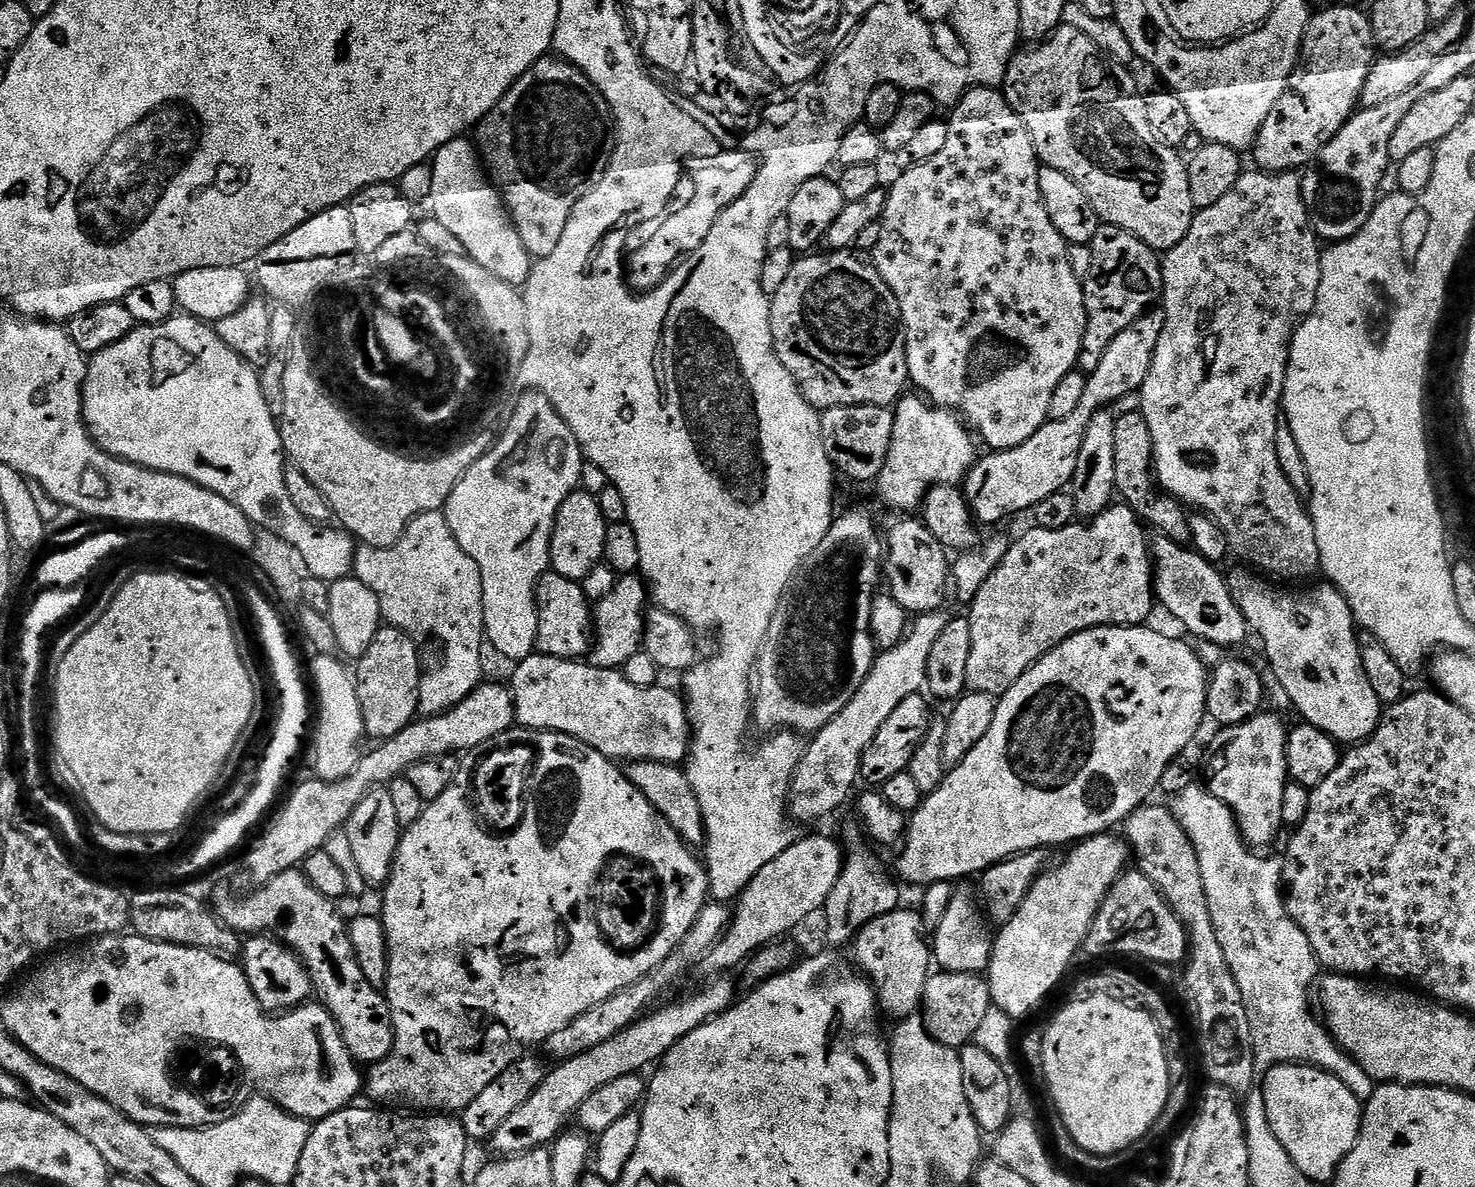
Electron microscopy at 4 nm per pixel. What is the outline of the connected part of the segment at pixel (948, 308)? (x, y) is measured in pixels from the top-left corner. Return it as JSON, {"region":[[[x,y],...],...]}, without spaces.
{"region":[[[996,86],[970,89],[951,112],[952,120],[947,121],[946,147],[936,157],[930,158],[930,162],[905,169],[892,188],[889,187],[883,215],[885,220],[881,223],[882,238],[879,240],[874,263],[879,276],[890,286],[894,298],[898,298],[898,306],[902,310],[904,333],[908,339],[906,356],[911,387],[935,407],[949,409],[963,417],[969,429],[981,441],[984,439],[989,444],[989,449],[1003,450],[1022,446],[1022,442],[1026,442],[1026,438],[1030,438],[1034,430],[1038,430],[1049,420],[1050,398],[1054,398],[1058,382],[1062,382],[1062,378],[1066,378],[1066,374],[1073,372],[1081,363],[1088,311],[1084,305],[1083,283],[1076,277],[1074,270],[1070,270],[1070,245],[1062,238],[1062,234],[1058,234],[1058,230],[1054,230],[1054,222],[1050,222],[1050,214],[1046,214],[1042,190],[1038,190],[1038,174],[1042,165],[1036,158],[1030,130],[1026,130],[1019,112],[1010,106],[1003,91]]]}

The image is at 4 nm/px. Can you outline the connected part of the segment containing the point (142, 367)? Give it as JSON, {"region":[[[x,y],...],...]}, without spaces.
{"region":[[[177,314],[161,324],[137,326],[130,334],[126,334],[126,338],[122,338],[122,342],[114,342],[114,346],[106,346],[106,350],[95,353],[88,360],[88,373],[84,379],[84,425],[90,429],[92,439],[103,452],[109,452],[111,456],[117,456],[120,460],[128,460],[132,464],[137,464],[139,468],[150,468],[154,472],[169,472],[171,476],[181,476],[226,498],[226,502],[234,502],[234,506],[238,506],[238,510],[242,510],[242,514],[246,514],[246,518],[257,529],[277,535],[278,538],[285,539],[291,546],[294,546],[294,549],[298,550],[306,560],[311,579],[333,582],[353,575],[358,551],[357,541],[343,530],[337,530],[335,527],[332,529],[332,526],[323,528],[312,524],[306,518],[302,518],[294,502],[290,502],[290,493],[286,490],[286,478],[284,477],[286,457],[284,443],[280,437],[280,426],[277,417],[272,415],[270,406],[262,394],[257,369],[247,364],[242,358],[238,358],[238,354],[234,354],[234,350],[226,346],[226,342],[218,338],[215,327],[211,323],[197,320],[195,316]]]}

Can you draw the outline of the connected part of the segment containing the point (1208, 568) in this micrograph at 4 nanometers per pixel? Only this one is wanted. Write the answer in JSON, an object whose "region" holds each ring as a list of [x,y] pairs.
{"region":[[[1157,535],[1150,547],[1154,565],[1154,596],[1159,607],[1161,604],[1186,631],[1220,648],[1232,648],[1250,636],[1242,610],[1228,589],[1225,573],[1220,573],[1213,561],[1202,558],[1191,547],[1162,535]]]}

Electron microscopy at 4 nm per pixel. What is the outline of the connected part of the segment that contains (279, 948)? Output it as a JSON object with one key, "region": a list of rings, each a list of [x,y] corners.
{"region":[[[252,934],[244,940],[242,967],[250,982],[250,990],[260,1007],[269,1014],[283,1014],[309,1003],[313,999],[312,979],[304,963],[296,957],[292,949],[275,936]]]}

